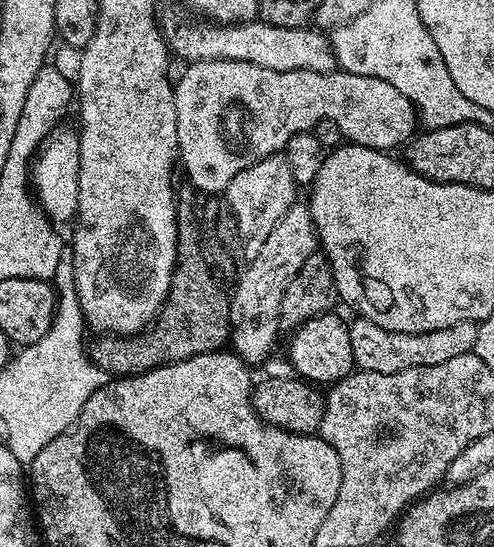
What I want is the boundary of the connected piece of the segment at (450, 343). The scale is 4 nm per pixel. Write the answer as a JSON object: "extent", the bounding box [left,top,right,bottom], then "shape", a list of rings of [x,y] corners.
{"extent":[349,317,478,372],"shape":[[[352,317],[349,322],[349,344],[353,344],[356,367],[369,372],[401,372],[429,364],[441,364],[462,354],[470,354],[477,344],[478,325],[474,322],[449,324],[449,328],[433,328],[433,332],[389,332],[368,318]]]}

